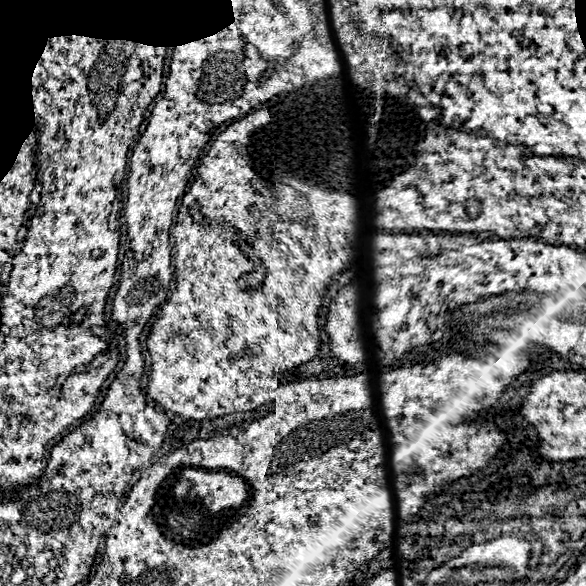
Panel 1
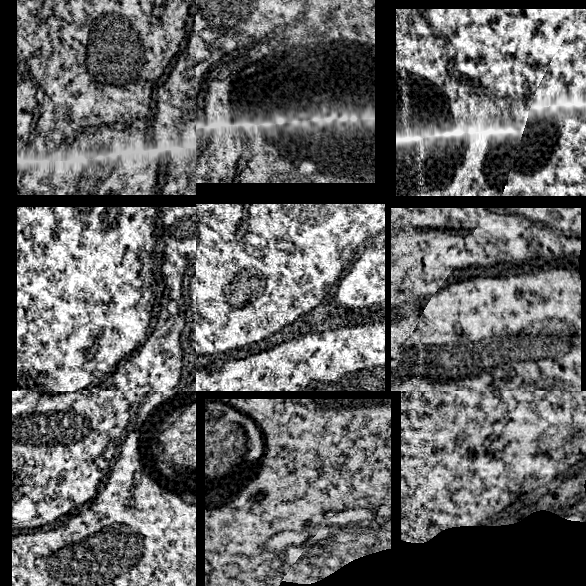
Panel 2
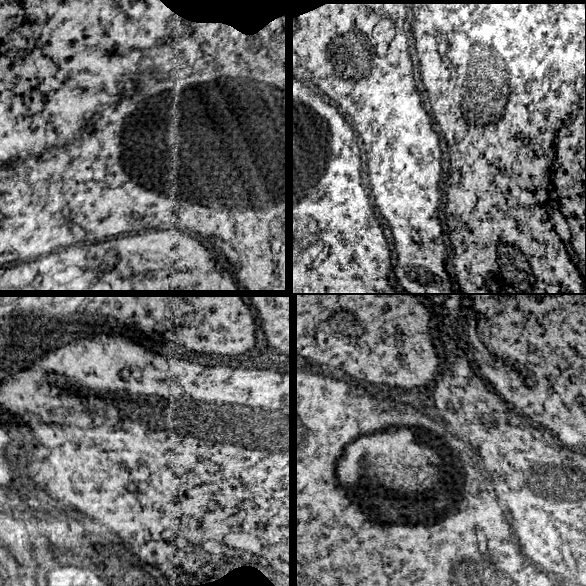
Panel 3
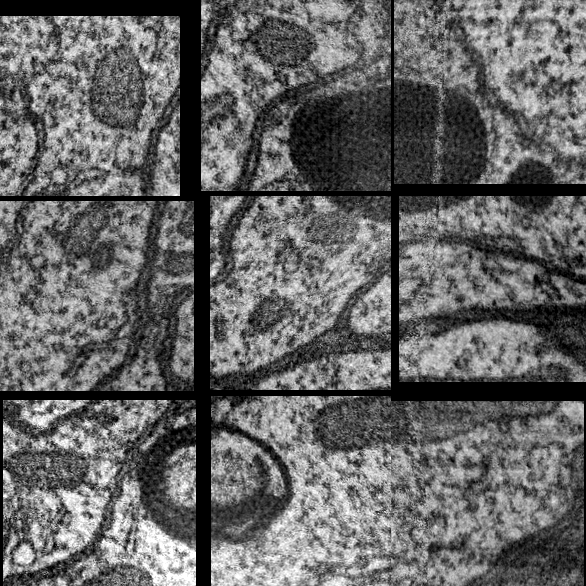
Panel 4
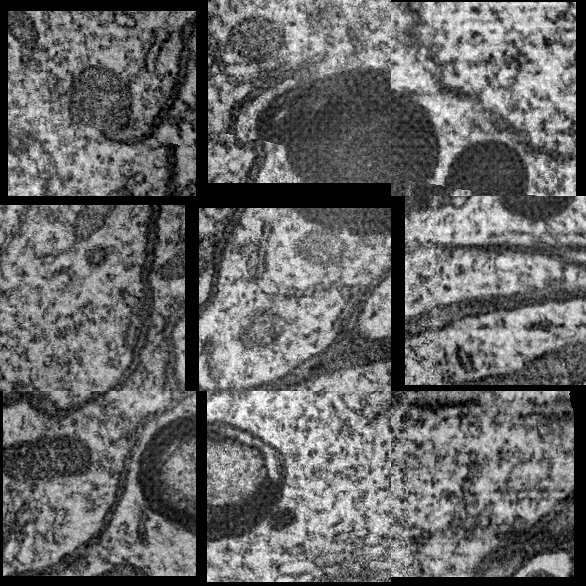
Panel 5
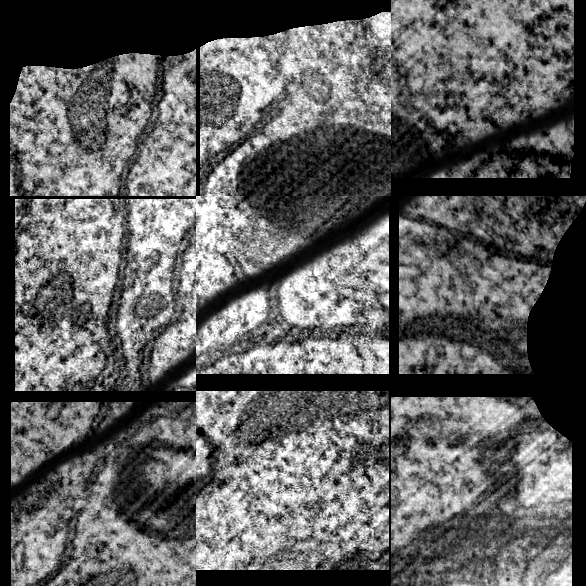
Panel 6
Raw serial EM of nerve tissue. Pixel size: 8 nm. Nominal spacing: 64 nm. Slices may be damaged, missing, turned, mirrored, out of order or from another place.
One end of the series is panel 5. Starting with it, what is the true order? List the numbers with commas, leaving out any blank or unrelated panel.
5, 2, 4, 3, 6, 1

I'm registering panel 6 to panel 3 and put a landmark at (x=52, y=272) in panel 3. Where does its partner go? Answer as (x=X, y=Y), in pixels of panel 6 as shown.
(x=497, y=271)

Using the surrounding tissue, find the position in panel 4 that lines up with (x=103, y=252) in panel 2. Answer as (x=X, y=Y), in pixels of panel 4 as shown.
(x=95, y=281)

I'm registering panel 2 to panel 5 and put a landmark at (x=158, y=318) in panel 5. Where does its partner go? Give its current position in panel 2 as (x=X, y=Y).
(x=180, y=276)

